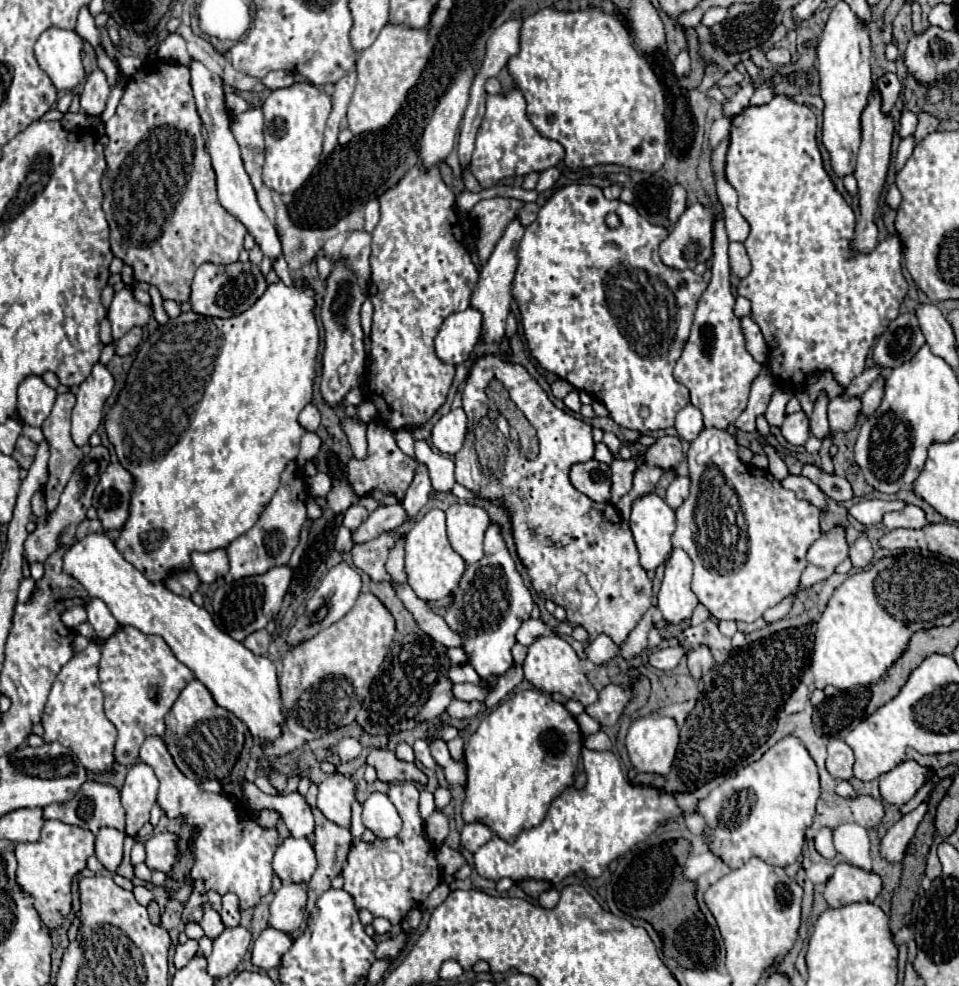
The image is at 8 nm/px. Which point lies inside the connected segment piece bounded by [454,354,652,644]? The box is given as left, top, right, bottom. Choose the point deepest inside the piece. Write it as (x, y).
(579, 553)

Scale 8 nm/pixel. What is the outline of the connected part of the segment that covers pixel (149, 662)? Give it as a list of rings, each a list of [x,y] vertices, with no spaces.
[[[124,626],[104,642],[98,674],[106,716],[118,730],[114,758],[124,766],[132,766],[138,760],[138,750],[146,736],[164,736],[164,716],[194,674],[176,660],[162,636],[142,634],[132,626]]]

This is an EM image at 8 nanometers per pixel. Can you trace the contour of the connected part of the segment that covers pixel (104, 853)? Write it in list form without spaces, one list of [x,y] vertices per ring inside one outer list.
[[[102,828],[96,834],[96,858],[110,872],[116,872],[122,862],[124,838],[124,832],[118,832],[114,828]]]

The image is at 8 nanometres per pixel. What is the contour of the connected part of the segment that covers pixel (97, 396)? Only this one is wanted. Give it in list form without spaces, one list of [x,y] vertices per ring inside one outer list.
[[[94,364],[90,376],[78,386],[78,402],[72,412],[72,440],[78,446],[88,444],[92,432],[96,432],[102,420],[102,408],[112,394],[114,378],[104,364]]]

